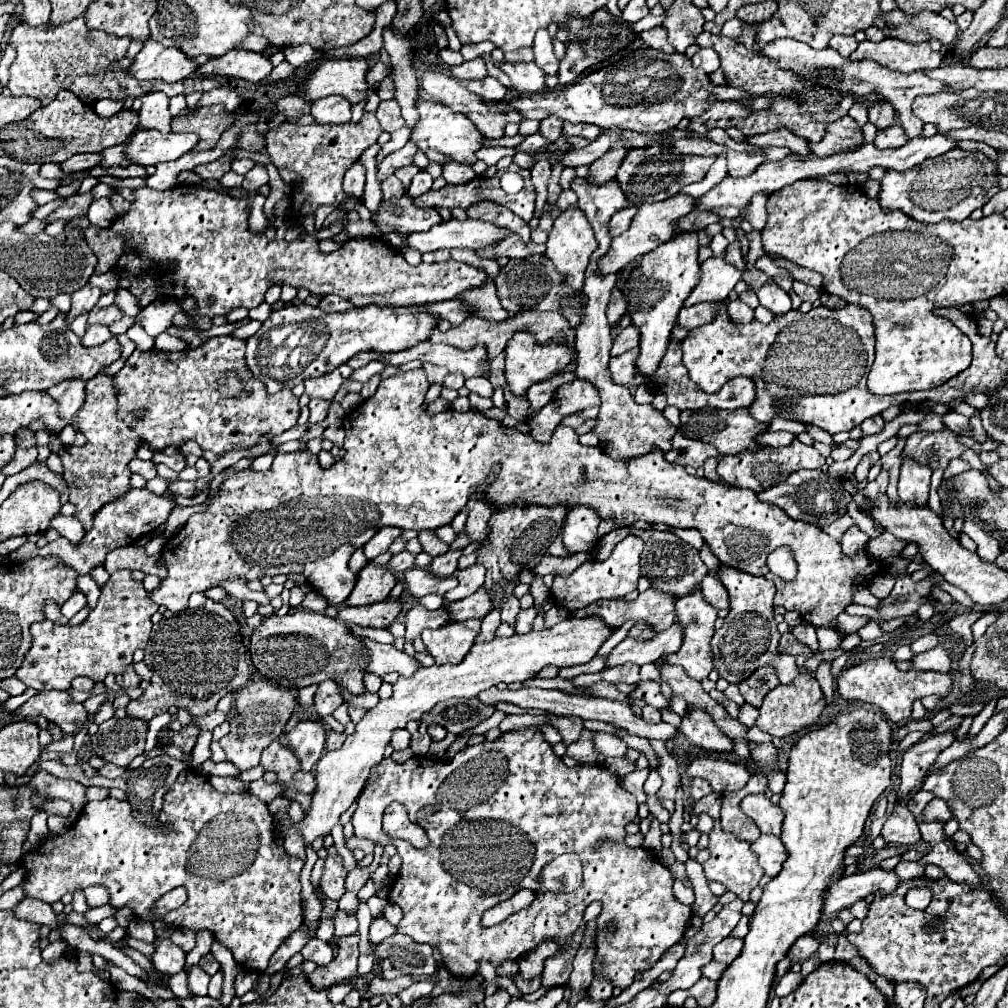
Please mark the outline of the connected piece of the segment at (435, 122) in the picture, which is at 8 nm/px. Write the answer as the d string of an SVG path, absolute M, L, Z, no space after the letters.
M418 99L416 109L420 113L420 121L412 129L412 137L410 137L412 141L416 141L416 143L418 141L426 141L428 147L438 149L446 157L450 157L454 161L460 161L460 163L466 163L466 165L474 165L478 161L474 153L484 147L484 137L474 127L474 123L470 119L466 119L464 115L458 115L458 113L450 111L446 105L432 103L432 101L426 101L426 99Z

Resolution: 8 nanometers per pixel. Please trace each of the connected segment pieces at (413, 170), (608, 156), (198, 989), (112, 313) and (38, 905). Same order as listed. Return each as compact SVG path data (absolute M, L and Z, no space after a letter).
M406 165L406 167L398 169L394 175L396 175L396 177L402 181L402 185L408 189L410 183L412 183L412 177L414 177L418 171L420 171L420 167L416 167L416 165Z
M620 143L612 145L610 151L606 151L600 159L596 159L596 161L590 165L590 175L588 175L588 179L590 179L592 183L598 183L598 185L600 185L600 183L606 183L606 181L610 181L610 179L614 179L614 175L616 175L616 171L618 171L620 163L624 161L624 157L626 157L626 147L620 145Z
M198 965L194 967L184 967L186 973L188 973L188 987L190 987L190 993L192 995L206 995L206 989L208 989L208 981L210 981L210 975L206 971L202 971Z
M110 305L110 307L104 307L104 309L100 309L100 307L94 307L92 311L90 311L90 317L88 317L88 323L102 323L102 325L106 325L106 327L110 327L114 321L118 321L118 319L122 319L122 311L118 309L118 305Z
M26 897L18 907L14 907L14 913L18 919L34 921L38 925L50 925L50 929L56 927L56 913L48 903L42 903L38 899Z

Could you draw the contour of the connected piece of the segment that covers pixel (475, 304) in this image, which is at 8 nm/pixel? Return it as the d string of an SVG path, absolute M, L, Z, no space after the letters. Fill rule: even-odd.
M488 281L486 285L482 285L478 289L464 291L458 299L468 303L476 317L482 317L488 321L502 321L502 319L510 317L510 313L500 307L498 297L496 297L496 287L492 281Z

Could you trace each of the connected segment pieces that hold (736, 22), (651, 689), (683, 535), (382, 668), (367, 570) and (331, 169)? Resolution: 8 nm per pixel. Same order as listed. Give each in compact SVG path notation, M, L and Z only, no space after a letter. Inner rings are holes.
M730 19L724 27L722 27L722 37L730 37L730 39L738 39L740 33L742 33L742 21L740 19Z
M642 681L638 683L636 691L630 693L630 697L634 699L642 699L648 705L656 707L656 709L666 709L668 707L668 699L660 693L660 685L656 681Z
M672 528L670 531L675 534L678 538L682 539L684 542L690 544L696 549L701 549L703 546L703 538L700 532L696 529L675 529Z
M364 639L362 643L370 651L370 663L366 665L366 671L370 671L370 673L376 673L382 677L390 671L396 671L404 677L410 677L420 669L418 661L414 661L404 651L398 651L394 645L382 645L372 639Z
M368 563L358 573L354 591L346 599L346 605L362 607L362 605L372 605L372 603L378 603L378 601L386 601L394 585L396 585L396 577L388 567Z
M366 113L358 125L354 125L354 123L346 123L346 125L296 125L296 123L288 121L288 123L282 123L282 125L278 125L266 133L266 151L272 157L272 163L278 169L290 169L290 171L296 171L302 175L302 183L294 189L296 197L292 197L294 219L302 219L302 217L314 213L316 207L320 207L320 205L340 205L346 199L346 195L342 191L344 173L348 171L348 166L357 161L367 148L377 142L380 133L382 133L382 129L380 129L380 123L378 123L374 113Z

